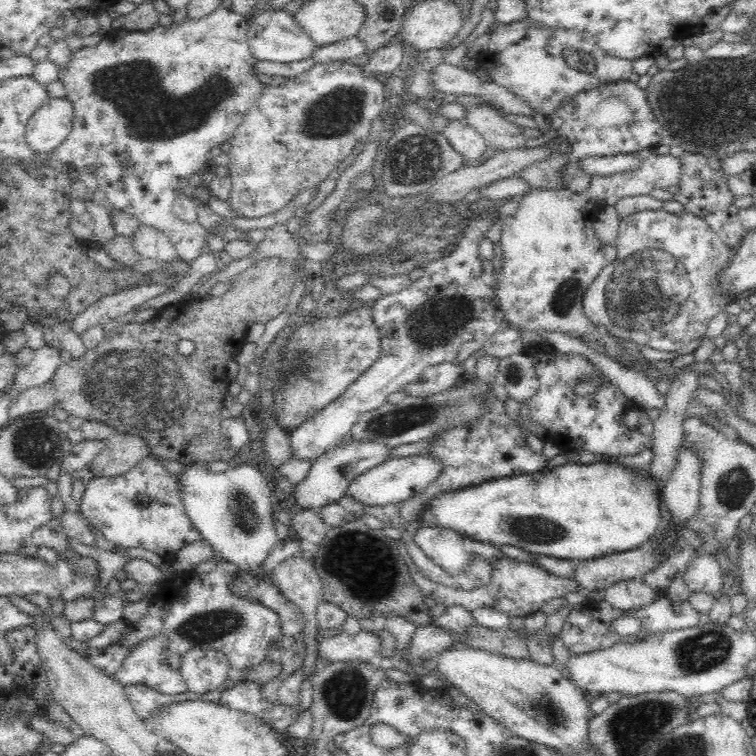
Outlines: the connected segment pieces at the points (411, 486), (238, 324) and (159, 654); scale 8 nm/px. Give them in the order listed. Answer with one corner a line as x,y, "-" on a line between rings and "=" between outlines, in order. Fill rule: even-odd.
429,454
406,457
394,456
360,474
358,478
352,479
352,482
349,482
346,494
363,505
386,506
387,504
398,504
424,492
431,485
431,482
442,474
442,470
444,470
442,461
=
272,256
254,261
247,270
234,275
221,296
182,299
158,309
157,320
152,323
131,321
116,326
96,348
87,349
79,359
61,363
55,370
51,378
56,388
55,404
69,416
103,422
110,425
114,432
143,438
151,454
159,459
174,460
182,465
200,465
213,460
231,463
231,458
238,453
225,443
220,431
220,410
227,406
229,400
226,365
237,356
253,323
266,325
284,312
296,282
294,268
286,260
-
185,339
195,345
194,352
187,356
179,353
176,347
=
154,634
132,648
113,677
122,687
146,685
164,694
180,694
187,690
186,681
176,669
168,665
167,640
163,634

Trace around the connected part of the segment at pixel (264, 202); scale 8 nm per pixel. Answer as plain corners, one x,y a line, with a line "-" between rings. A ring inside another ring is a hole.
332,61
326,64
314,64
310,70
303,72
295,77
287,78
284,85
275,86
274,84
263,87
262,94
259,96
256,104
246,111
243,120
236,127
234,136
229,140
230,149
226,152
229,156
229,163
227,164
228,176
231,178
231,192
227,199
227,204
230,205
232,211
236,215
245,218
260,218
260,216
267,216
286,207
294,196
307,189
318,188
321,182
325,181
330,172
337,168
337,166
346,160
351,154
356,145
362,141
366,141
370,134
372,122
378,119
380,113
388,108
386,91
387,84
381,77
365,76
363,68
359,64
346,61

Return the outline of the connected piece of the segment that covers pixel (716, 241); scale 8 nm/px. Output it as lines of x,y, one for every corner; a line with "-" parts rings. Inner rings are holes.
663,209
642,210
630,216
619,216
619,232
614,246
617,251
617,258
614,260
614,264
624,262
624,256
628,256
628,254
632,254
632,252
636,252
636,250
644,250
644,248
662,248
662,250
674,254
674,256
682,262
682,266
674,264
674,260
672,260
672,266
660,264
660,268
664,268
664,272
658,272
658,274
666,274
668,278
664,278
664,276
658,278
658,280
660,280
660,286
658,286
658,290
660,290
658,296
660,296
660,298
658,298
658,302
652,302
652,300
654,300
654,298
652,298
654,294
650,294
650,290
646,290
646,294
644,294
644,288
646,288
646,286
642,284
642,290
640,290
640,304
650,304
650,306
654,306
654,308
646,308
646,310
642,310
642,312
636,312
636,314
632,314
632,318
634,318
634,320
668,320
668,324
658,326
658,328
654,328
654,330
650,330
650,332
646,333
625,330
624,328
617,326
608,317
608,313
606,313
606,295
604,295
604,286
606,286
606,282
610,280
610,276
612,276
612,272
614,272
614,264
607,264
607,266
598,273
594,282
590,284
584,293
583,309
588,316
588,319
590,319
594,325
600,327
618,341
632,341
639,347
650,346
650,348
655,348
662,352
676,352
683,346
686,346
689,342
692,342
695,338
704,337
707,333
709,322
718,313
723,312
726,305
732,300
732,298
724,296
723,288
719,286
719,276
730,264
730,257
734,255
735,250
730,250
726,247
716,232
710,229
710,226
704,220
701,220
698,216
691,214
690,212
683,211
679,214
672,214
-
662,304
666,304
670,310
660,310

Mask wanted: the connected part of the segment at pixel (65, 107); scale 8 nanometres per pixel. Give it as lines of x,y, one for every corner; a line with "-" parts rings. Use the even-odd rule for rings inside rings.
49,99
30,117
25,139
36,152
51,152
70,134
73,125
73,104
69,99

